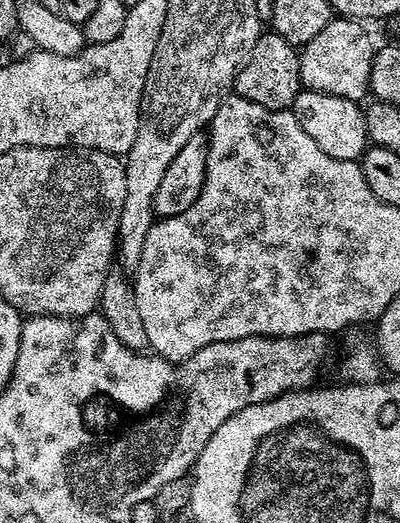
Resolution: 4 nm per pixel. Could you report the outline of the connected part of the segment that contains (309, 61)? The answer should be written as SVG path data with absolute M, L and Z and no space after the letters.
M332 18L331 23L325 25L317 37L313 37L313 41L301 48L301 81L306 90L321 91L356 101L368 98L371 89L369 75L373 69L377 43L371 40L370 33L363 27L366 26L358 19Z

